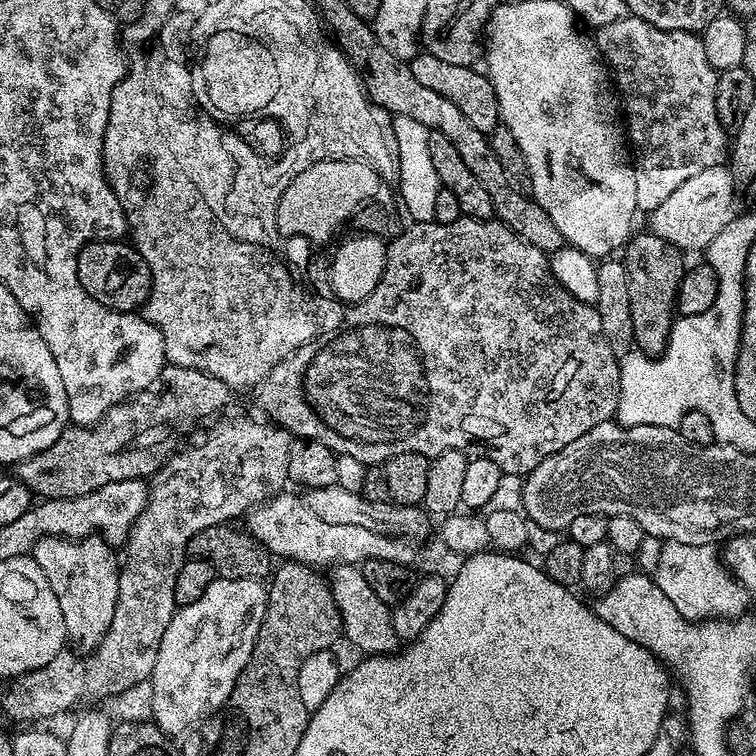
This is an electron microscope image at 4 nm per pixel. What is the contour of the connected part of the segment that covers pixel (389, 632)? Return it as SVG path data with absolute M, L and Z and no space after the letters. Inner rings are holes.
M337 564L331 569L330 583L334 602L340 611L340 627L343 639L349 640L358 651L364 652L368 658L384 658L397 651L398 641L394 634L394 622L392 621L392 609L378 594L370 582L361 574L359 567L354 564Z

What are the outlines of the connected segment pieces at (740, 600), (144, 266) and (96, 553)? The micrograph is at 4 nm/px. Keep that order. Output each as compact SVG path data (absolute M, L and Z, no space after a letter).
M703 544L698 549L700 556L700 564L668 564L662 562L656 567L654 579L662 590L662 594L666 594L666 598L670 598L670 602L674 602L674 606L678 610L680 616L689 618L739 618L745 615L750 599L749 593L743 584L728 571L727 567L722 563L721 557L718 555L717 549L712 544Z
M123 239L91 240L83 244L76 256L76 269L82 290L86 290L94 302L102 302L102 306L115 312L139 313L152 293L150 266L137 248Z
M98 535L86 536L82 540L66 540L62 536L44 536L31 550L31 557L38 562L50 590L58 598L62 609L62 622L66 626L66 637L73 649L91 653L102 642L118 602L120 568L113 545L107 544Z

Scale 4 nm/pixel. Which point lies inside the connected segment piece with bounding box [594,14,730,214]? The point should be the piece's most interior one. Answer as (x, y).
(667, 88)

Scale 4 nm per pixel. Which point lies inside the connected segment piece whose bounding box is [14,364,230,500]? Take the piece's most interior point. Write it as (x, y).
(134, 439)

